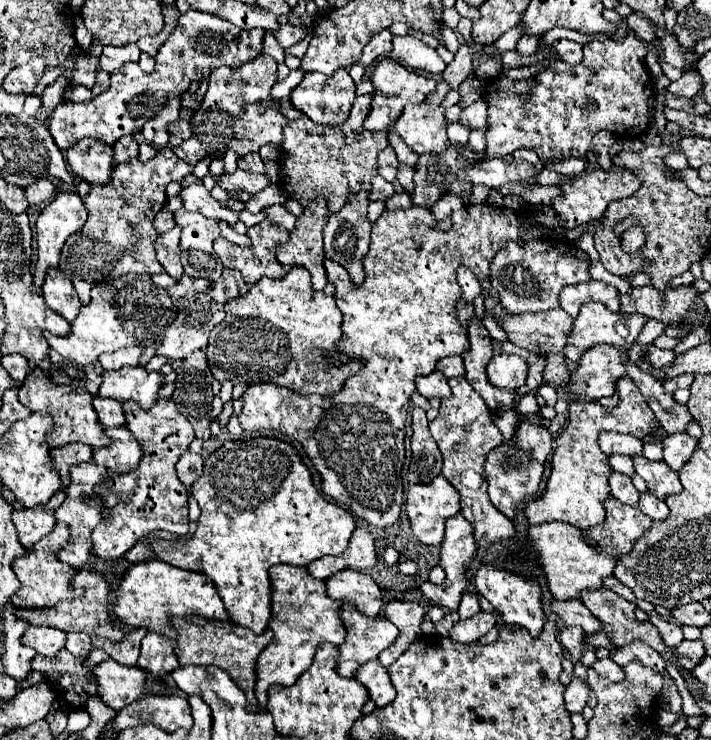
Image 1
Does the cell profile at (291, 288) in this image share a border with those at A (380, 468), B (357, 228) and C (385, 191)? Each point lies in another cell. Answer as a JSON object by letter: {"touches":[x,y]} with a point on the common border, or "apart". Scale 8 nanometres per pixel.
{"A":{"touches":[312,393]},"B":"apart","C":"apart"}

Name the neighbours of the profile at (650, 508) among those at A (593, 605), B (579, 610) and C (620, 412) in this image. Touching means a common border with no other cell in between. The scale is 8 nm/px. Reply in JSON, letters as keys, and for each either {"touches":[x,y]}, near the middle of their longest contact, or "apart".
{"A":"apart","B":"apart","C":"apart"}

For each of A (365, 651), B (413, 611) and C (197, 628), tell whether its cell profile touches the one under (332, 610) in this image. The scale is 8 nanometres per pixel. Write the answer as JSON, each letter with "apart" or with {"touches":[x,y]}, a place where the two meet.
{"A":{"touches":[342,625]},"B":"apart","C":{"touches":[255,668]}}

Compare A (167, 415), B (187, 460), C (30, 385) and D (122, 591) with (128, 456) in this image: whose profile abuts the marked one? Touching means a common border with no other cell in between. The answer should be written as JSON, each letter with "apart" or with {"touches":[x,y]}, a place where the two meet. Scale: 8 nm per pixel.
{"A":{"touches":[140,457]},"B":"apart","C":{"touches":[106,436]},"D":"apart"}

